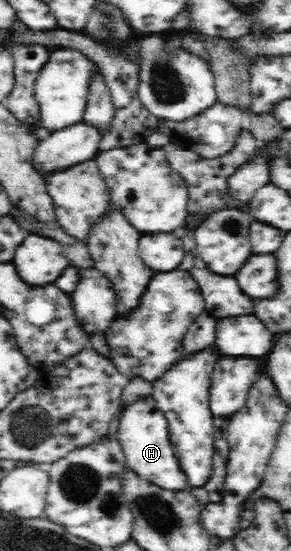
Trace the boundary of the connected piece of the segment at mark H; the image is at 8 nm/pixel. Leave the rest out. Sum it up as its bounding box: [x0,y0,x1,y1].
[118,396,189,490]

